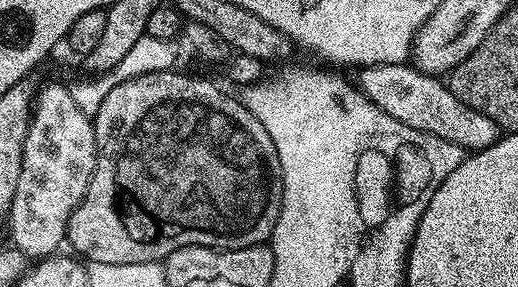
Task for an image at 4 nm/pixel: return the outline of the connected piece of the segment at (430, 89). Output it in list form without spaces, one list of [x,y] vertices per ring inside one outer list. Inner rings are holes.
[[[407,63],[367,65],[359,72],[356,81],[359,91],[389,117],[414,130],[432,133],[434,137],[444,138],[468,152],[486,149],[500,138],[498,124],[484,113],[460,102],[449,85],[439,77],[428,75]]]

